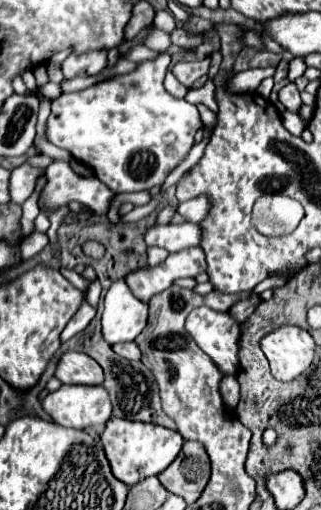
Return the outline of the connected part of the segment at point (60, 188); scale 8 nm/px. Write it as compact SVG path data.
M53 159L53 163L45 169L47 185L39 199L41 213L35 217L35 233L47 233L49 219L43 207L57 207L67 205L69 197L81 197L81 205L95 211L95 215L105 215L115 199L115 193L97 177L79 177L73 173L67 161Z

